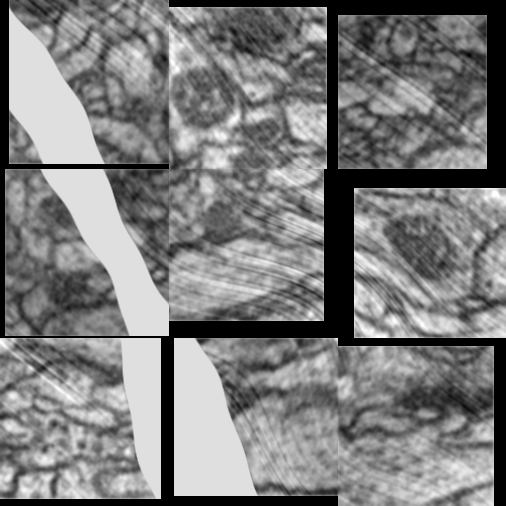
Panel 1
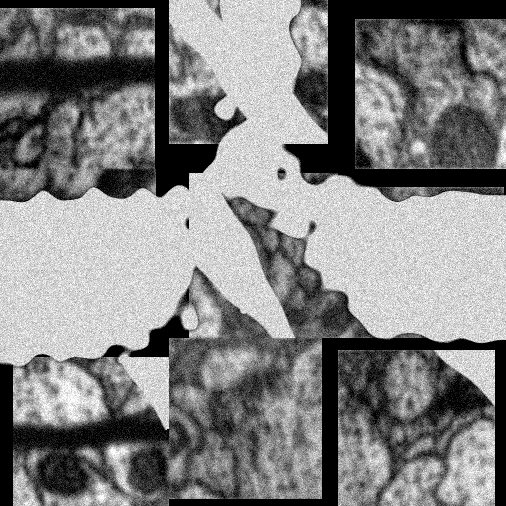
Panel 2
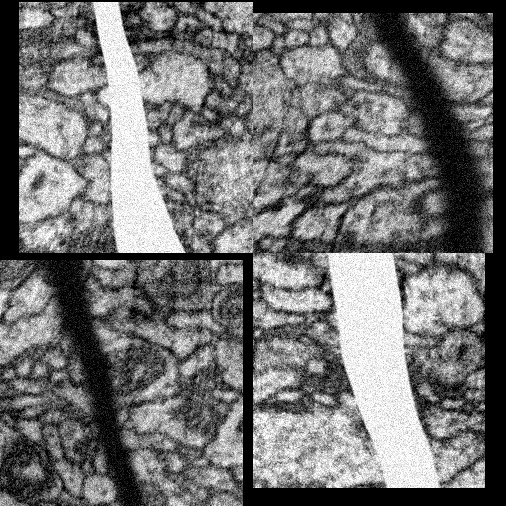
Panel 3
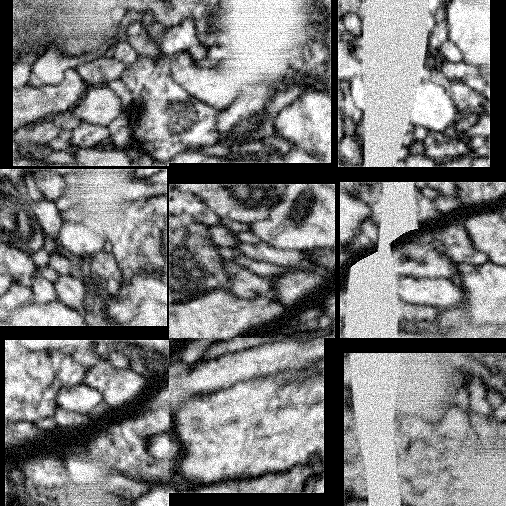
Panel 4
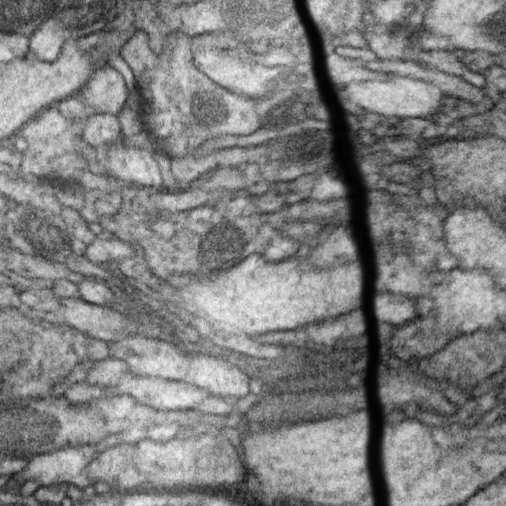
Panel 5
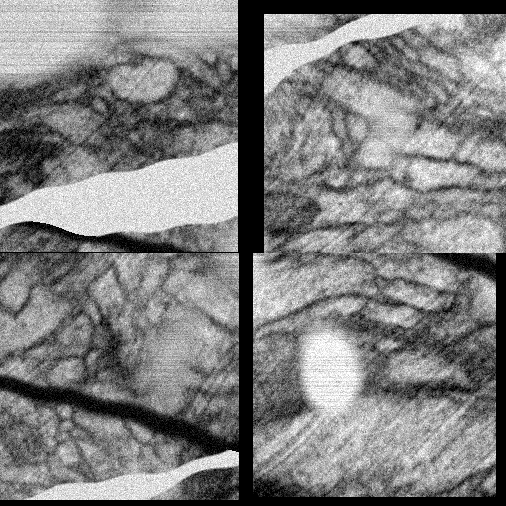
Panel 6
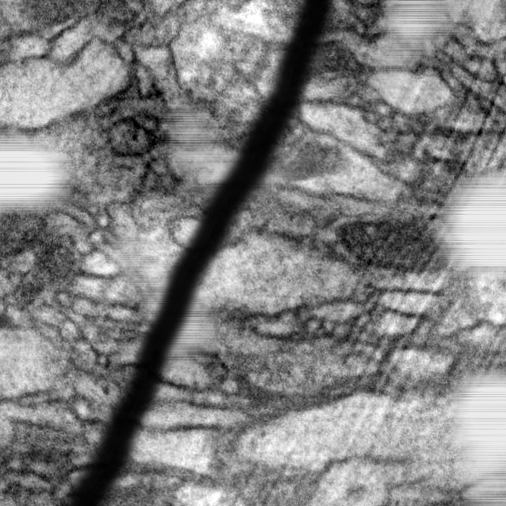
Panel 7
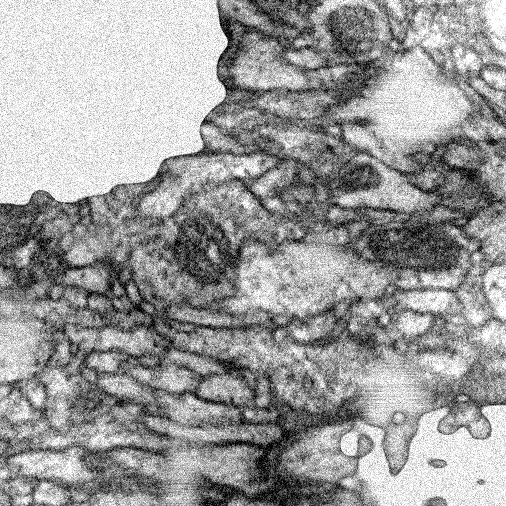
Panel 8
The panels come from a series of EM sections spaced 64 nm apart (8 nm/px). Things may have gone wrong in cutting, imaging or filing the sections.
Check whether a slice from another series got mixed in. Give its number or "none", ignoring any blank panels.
2

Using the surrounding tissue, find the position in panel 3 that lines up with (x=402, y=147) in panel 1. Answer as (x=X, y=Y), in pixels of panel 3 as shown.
(x=173, y=143)

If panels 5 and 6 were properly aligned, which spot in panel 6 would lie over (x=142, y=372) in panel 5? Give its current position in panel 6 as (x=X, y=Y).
(x=402, y=153)

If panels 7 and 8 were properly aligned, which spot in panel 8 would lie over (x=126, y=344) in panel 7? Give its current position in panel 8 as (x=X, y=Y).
(x=96, y=331)

